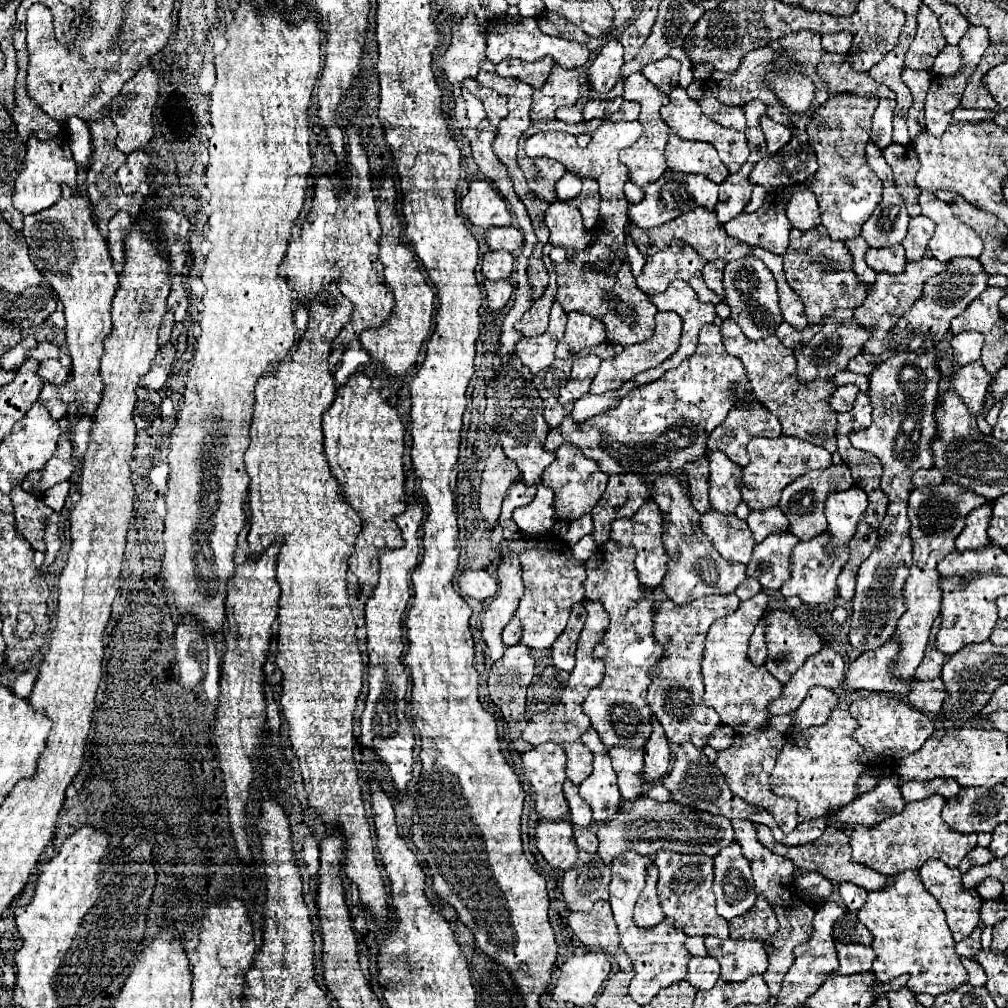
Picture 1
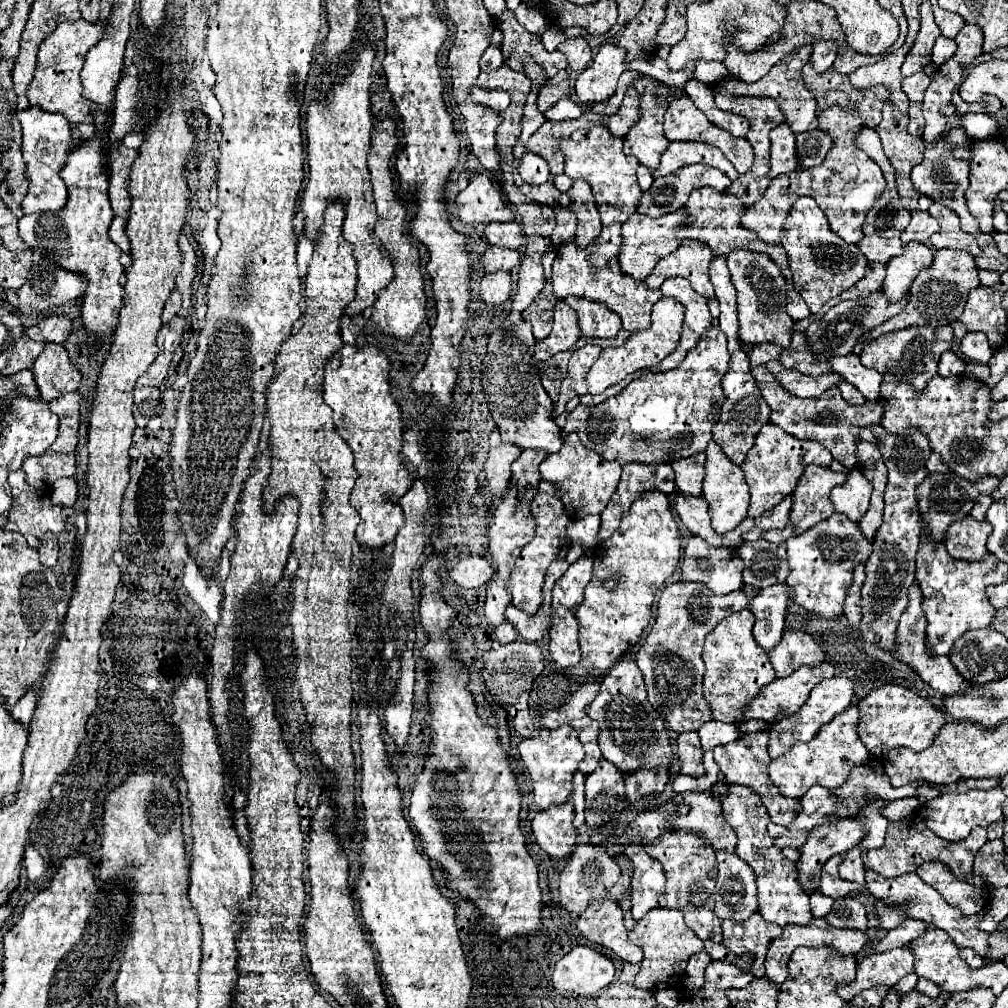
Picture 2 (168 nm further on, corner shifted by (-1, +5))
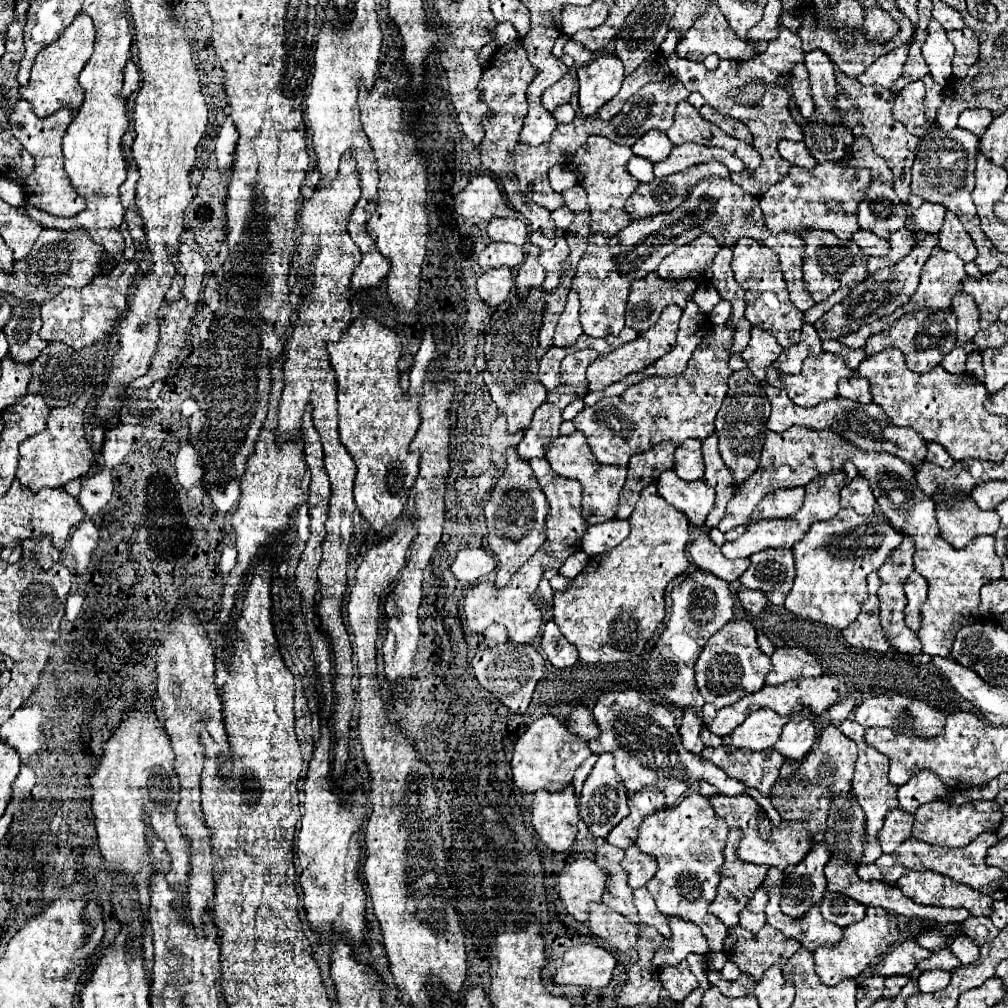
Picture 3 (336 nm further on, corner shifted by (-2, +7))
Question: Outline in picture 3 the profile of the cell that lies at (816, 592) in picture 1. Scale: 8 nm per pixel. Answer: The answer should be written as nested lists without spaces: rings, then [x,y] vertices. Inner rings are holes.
[[[842,510],[842,518],[834,516],[826,522],[816,522],[806,536],[792,546],[796,560],[794,586],[786,596],[786,608],[802,618],[822,622],[834,628],[846,628],[856,620],[866,592],[866,576],[878,570],[900,544],[900,532],[880,516],[860,516],[852,510]]]

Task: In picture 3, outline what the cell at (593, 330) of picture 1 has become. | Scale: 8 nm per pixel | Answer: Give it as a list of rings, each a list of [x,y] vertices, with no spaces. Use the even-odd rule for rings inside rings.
[[[708,178],[696,184],[688,192],[686,200],[668,214],[656,214],[656,216],[632,220],[614,238],[604,238],[600,232],[590,234],[588,248],[580,258],[576,276],[572,278],[572,290],[580,298],[580,322],[582,322],[584,334],[602,336],[602,338],[610,334],[614,336],[620,334],[620,330],[624,328],[624,308],[626,308],[626,298],[628,298],[632,280],[646,278],[650,272],[656,272],[660,262],[668,254],[696,240],[700,234],[710,234],[716,238],[720,246],[728,246],[728,248],[732,248],[742,236],[754,238],[754,240],[768,240],[760,244],[772,248],[780,256],[780,266],[784,272],[784,280],[788,284],[792,304],[800,312],[806,312],[808,308],[814,306],[802,280],[804,242],[800,240],[800,236],[792,232],[782,232],[782,234],[768,232],[768,228],[764,228],[764,216],[760,212],[756,196],[750,196],[748,192],[732,184],[732,180]]]

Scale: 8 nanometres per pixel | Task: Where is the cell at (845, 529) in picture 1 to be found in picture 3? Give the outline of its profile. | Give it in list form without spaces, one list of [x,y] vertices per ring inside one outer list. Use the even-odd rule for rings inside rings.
[[[856,476],[850,484],[846,484],[840,492],[842,508],[852,508],[858,514],[872,514],[876,498],[872,494],[872,488],[864,476]]]

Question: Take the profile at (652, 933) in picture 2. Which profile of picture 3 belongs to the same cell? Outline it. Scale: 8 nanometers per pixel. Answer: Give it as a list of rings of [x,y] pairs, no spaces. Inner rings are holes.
[[[668,916],[668,926],[672,930],[670,938],[662,940],[662,946],[654,952],[652,958],[652,970],[660,972],[664,966],[678,966],[690,952],[694,954],[706,954],[708,942],[704,940],[704,934],[696,924],[690,924],[688,920],[682,920],[678,916]]]

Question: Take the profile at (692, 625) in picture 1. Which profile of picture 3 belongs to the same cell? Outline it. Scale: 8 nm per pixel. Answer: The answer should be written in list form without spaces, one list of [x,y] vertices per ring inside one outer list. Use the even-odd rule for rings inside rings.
[[[694,570],[688,574],[672,592],[672,612],[666,622],[666,628],[660,632],[660,640],[650,656],[648,676],[658,690],[658,694],[672,706],[686,710],[694,708],[702,714],[704,698],[696,688],[694,666],[702,650],[702,642],[718,632],[726,622],[734,618],[734,592],[730,586],[704,570]]]

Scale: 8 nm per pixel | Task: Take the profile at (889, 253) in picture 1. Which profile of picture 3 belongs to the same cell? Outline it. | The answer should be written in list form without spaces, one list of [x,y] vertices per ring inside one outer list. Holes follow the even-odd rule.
[[[858,230],[852,240],[862,248],[866,256],[888,256],[890,254],[890,242],[884,238],[878,238],[876,234],[868,230]]]

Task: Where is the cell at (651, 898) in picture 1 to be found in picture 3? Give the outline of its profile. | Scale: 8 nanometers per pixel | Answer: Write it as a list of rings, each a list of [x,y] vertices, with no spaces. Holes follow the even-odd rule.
[[[632,844],[626,848],[622,868],[628,872],[630,888],[642,888],[648,880],[654,878],[658,864],[656,864],[656,858],[640,852],[640,848],[636,844]]]

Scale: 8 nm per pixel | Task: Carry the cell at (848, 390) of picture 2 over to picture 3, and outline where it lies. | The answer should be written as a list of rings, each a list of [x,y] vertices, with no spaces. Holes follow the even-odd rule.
[[[854,374],[852,378],[844,378],[838,380],[838,394],[856,402],[872,402],[872,394],[870,394],[870,384],[866,378]]]

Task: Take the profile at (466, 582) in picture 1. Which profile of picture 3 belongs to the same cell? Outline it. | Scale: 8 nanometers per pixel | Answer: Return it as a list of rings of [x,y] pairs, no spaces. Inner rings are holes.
[[[464,547],[458,550],[454,564],[450,566],[452,574],[464,582],[476,582],[494,572],[496,560],[481,547]]]

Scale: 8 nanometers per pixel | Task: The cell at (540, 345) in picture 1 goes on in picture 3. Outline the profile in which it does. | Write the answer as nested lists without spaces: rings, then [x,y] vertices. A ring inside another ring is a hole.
[[[570,292],[566,308],[556,324],[554,346],[572,346],[578,340],[578,336],[582,334],[582,326],[578,320],[578,308],[580,308],[578,296],[576,296],[576,292]]]

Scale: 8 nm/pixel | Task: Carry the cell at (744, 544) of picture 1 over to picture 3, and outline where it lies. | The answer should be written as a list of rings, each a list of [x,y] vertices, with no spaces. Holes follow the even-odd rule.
[[[668,470],[658,478],[658,492],[668,504],[684,512],[694,528],[708,532],[706,516],[712,510],[712,488],[708,488],[704,480],[686,482],[680,480],[674,470]]]

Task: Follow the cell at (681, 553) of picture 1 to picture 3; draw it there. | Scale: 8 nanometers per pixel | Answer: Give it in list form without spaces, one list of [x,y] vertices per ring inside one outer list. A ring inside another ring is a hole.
[[[708,534],[698,536],[692,544],[690,544],[690,556],[694,560],[694,564],[700,570],[712,572],[714,576],[726,580],[728,584],[736,582],[744,570],[748,568],[748,560],[728,560],[722,552],[720,546],[716,546]]]

